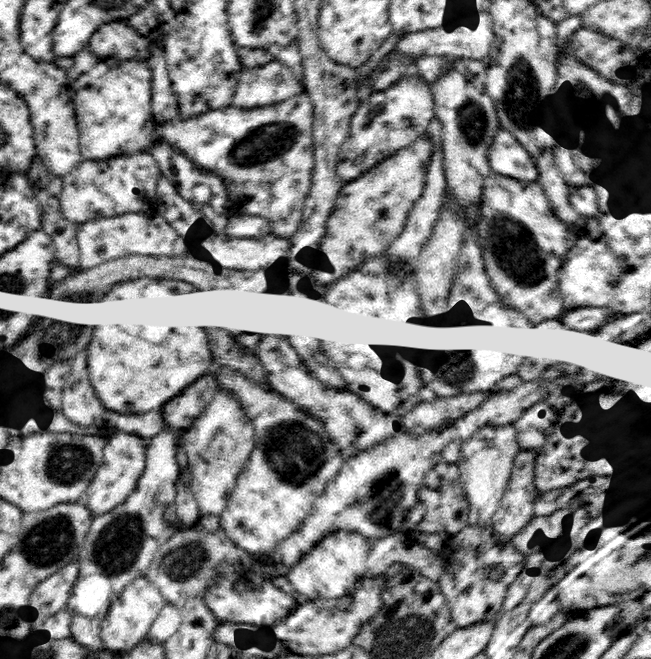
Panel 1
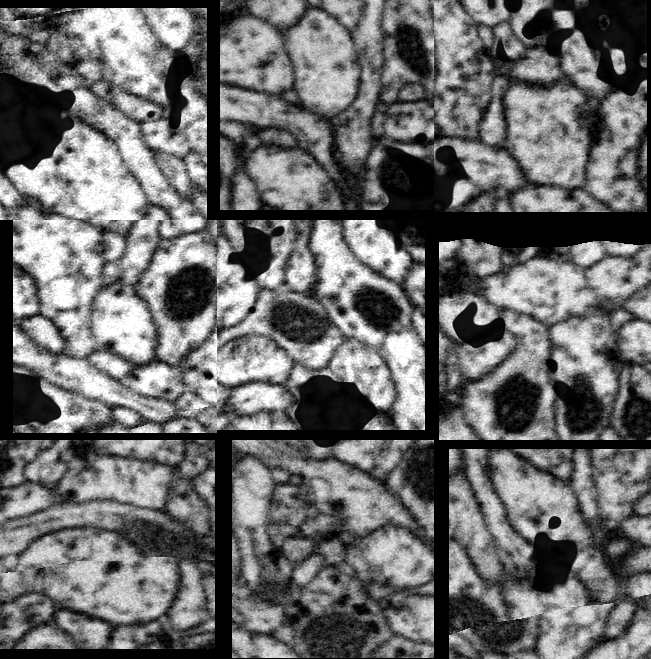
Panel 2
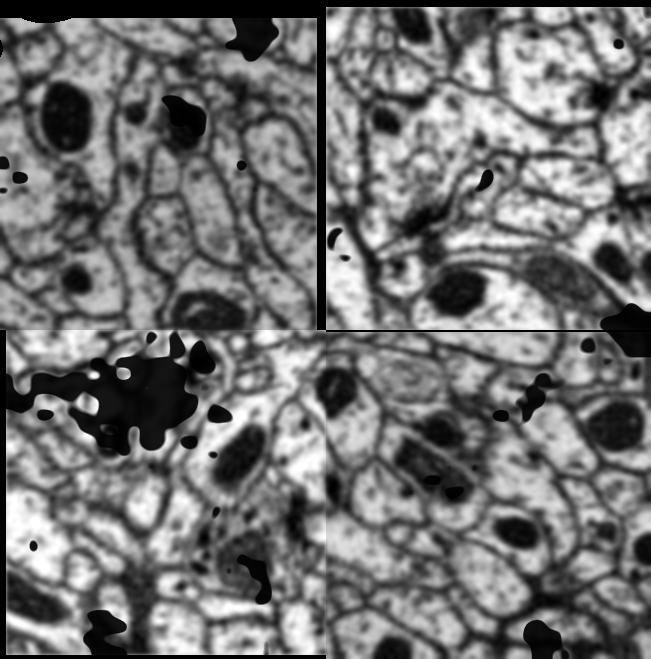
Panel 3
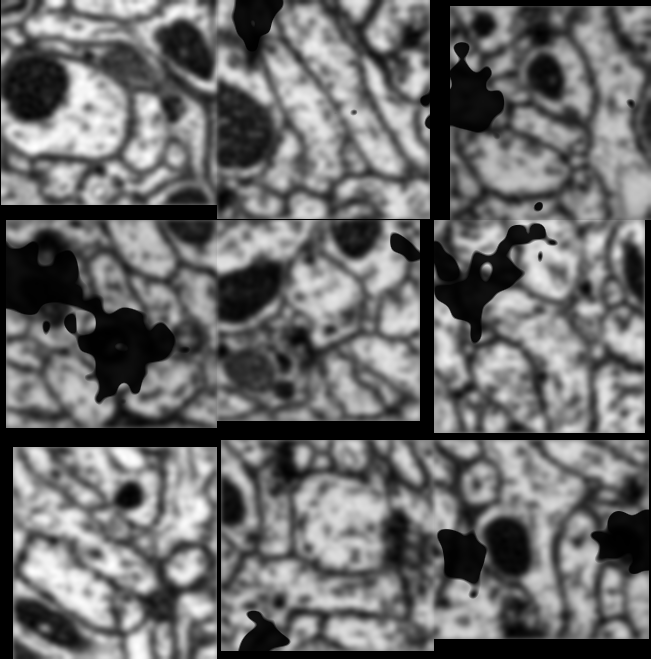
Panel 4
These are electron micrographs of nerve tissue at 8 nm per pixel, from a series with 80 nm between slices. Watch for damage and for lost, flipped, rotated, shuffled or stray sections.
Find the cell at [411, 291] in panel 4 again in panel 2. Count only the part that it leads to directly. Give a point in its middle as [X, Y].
[249, 360]

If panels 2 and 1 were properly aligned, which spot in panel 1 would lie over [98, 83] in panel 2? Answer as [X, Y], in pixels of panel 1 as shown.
[603, 478]

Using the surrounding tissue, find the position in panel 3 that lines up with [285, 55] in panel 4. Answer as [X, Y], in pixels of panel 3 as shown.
[271, 262]

